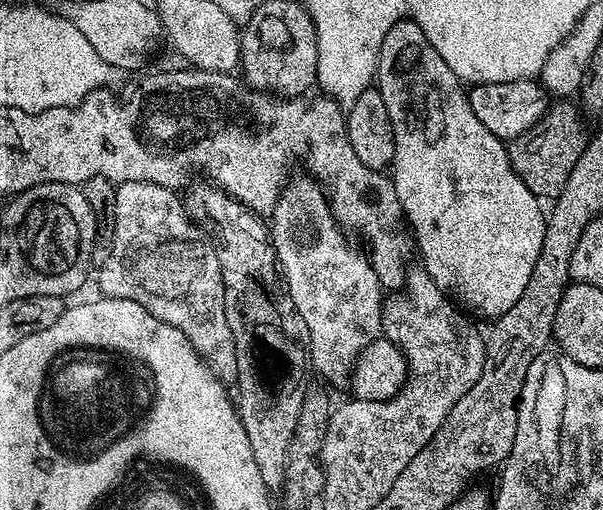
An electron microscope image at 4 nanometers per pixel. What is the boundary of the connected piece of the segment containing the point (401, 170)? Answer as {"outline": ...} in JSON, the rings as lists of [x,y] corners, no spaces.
{"outline":[[[409,19],[399,20],[394,26],[390,26],[386,38],[382,38],[382,46],[376,57],[374,84],[382,94],[382,102],[386,102],[386,114],[390,114],[394,130],[396,149],[390,169],[394,190],[398,190],[398,202],[402,202],[404,219],[414,237],[415,251],[424,259],[422,261],[424,271],[430,274],[430,278],[442,289],[444,295],[455,301],[461,309],[469,313],[477,312],[480,316],[488,316],[487,318],[506,314],[506,310],[510,310],[510,306],[514,306],[514,302],[522,298],[522,290],[526,290],[526,282],[530,282],[530,274],[534,274],[534,262],[538,262],[538,254],[542,254],[546,212],[545,209],[540,209],[541,201],[528,189],[526,182],[518,178],[518,174],[510,166],[508,144],[490,134],[490,130],[486,130],[486,126],[482,126],[482,122],[474,118],[474,110],[470,110],[465,85],[454,74],[451,63],[444,60],[442,54],[434,50],[434,46],[430,46],[430,38],[422,34],[422,26],[418,26],[418,22]]]}

